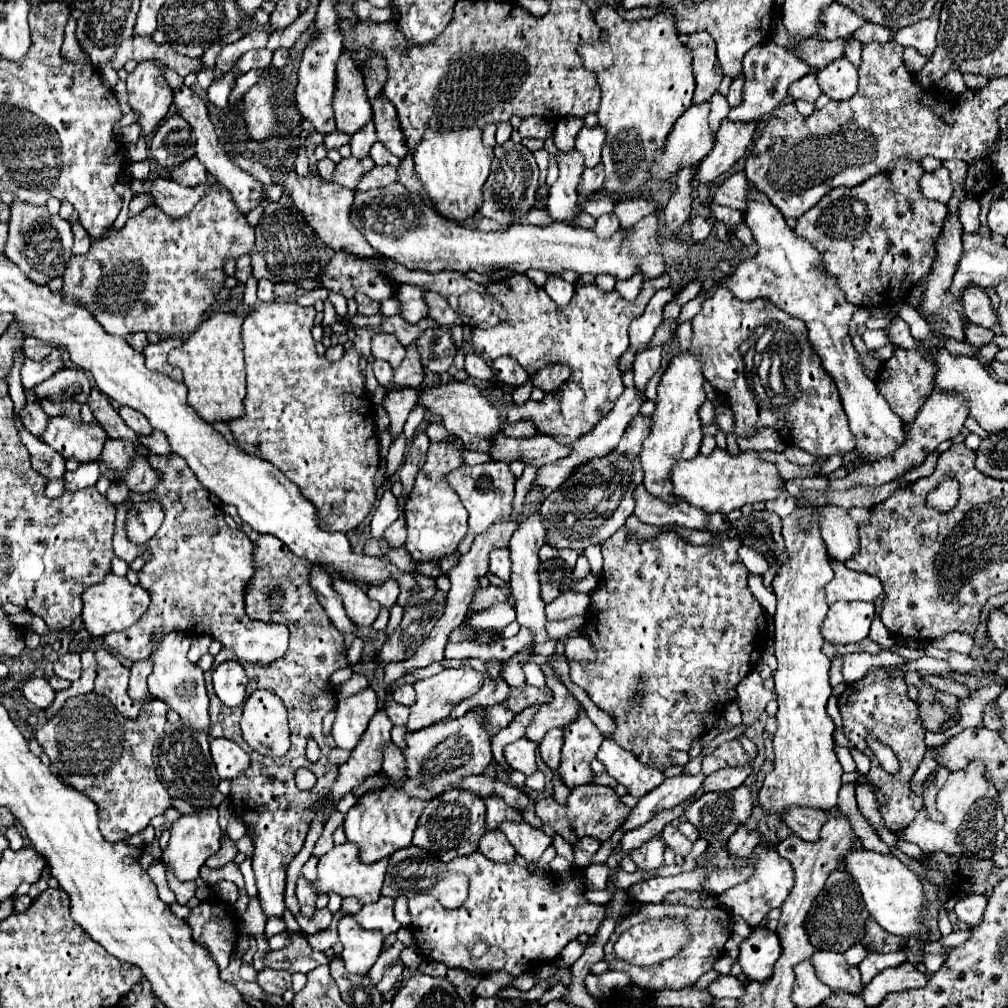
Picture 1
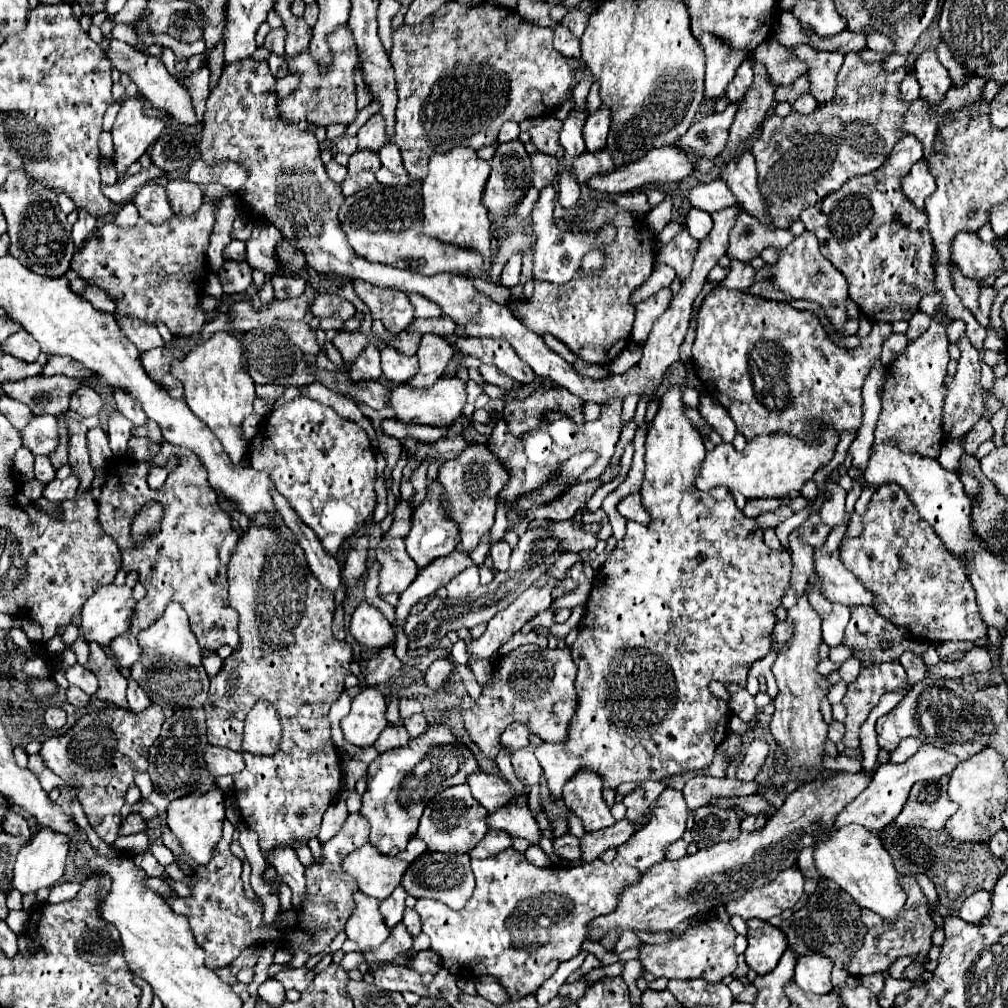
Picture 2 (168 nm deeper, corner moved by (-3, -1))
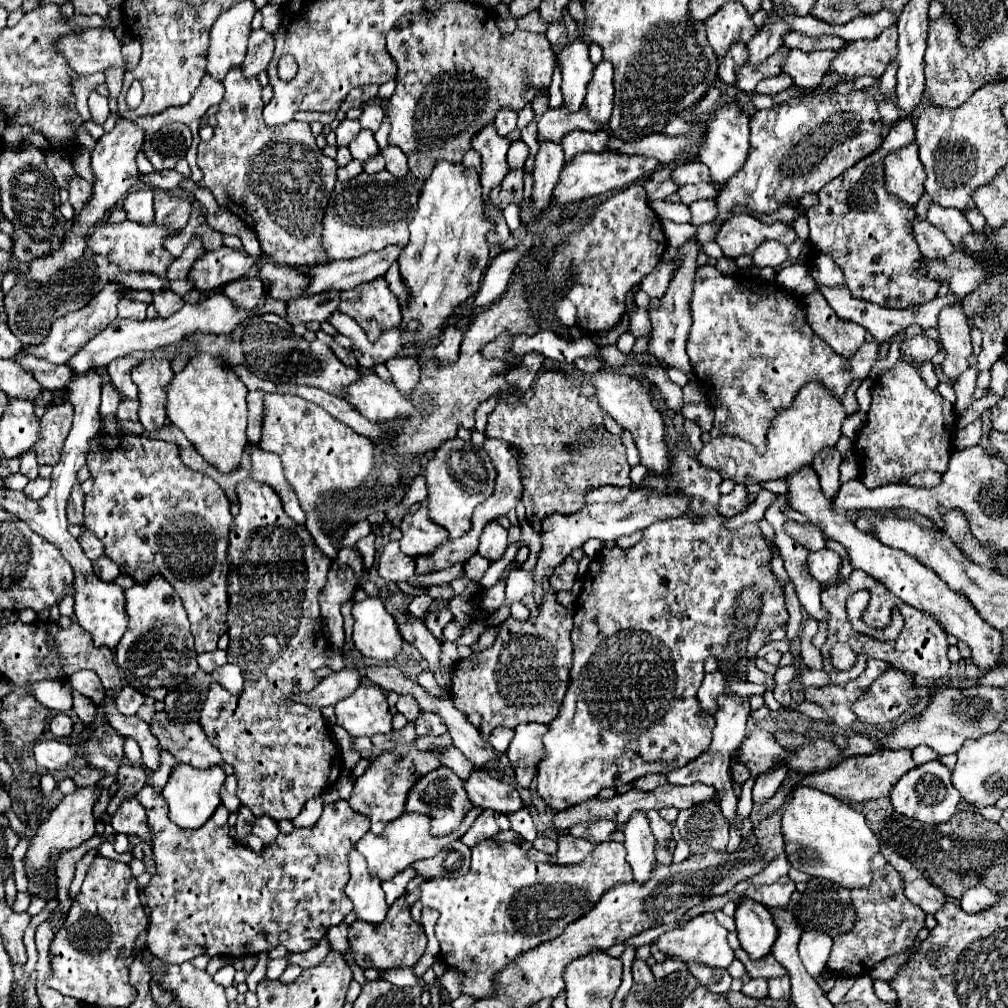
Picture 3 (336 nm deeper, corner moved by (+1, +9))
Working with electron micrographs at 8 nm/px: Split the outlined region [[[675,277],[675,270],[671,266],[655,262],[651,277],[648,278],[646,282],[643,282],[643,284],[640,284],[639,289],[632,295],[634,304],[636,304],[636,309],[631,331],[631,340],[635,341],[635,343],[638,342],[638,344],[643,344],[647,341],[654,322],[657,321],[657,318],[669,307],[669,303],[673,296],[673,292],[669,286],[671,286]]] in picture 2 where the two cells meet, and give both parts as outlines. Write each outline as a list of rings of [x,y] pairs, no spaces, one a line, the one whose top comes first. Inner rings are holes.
[[[655,262],[651,277],[643,284],[640,284],[639,289],[632,295],[634,304],[637,305],[637,303],[649,298],[663,287],[671,286],[675,277],[675,270],[671,266]]]
[[[663,287],[657,293],[649,298],[637,303],[633,327],[631,331],[631,340],[643,344],[647,341],[649,333],[657,318],[669,307],[673,292],[669,287]]]

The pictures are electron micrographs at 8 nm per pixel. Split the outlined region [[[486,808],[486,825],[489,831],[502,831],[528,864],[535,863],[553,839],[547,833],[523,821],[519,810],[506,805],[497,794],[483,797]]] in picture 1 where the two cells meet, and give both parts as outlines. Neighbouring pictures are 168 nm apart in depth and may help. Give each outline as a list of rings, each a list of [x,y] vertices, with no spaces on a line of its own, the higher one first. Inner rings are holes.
[[[497,794],[483,797],[486,808],[486,825],[489,831],[498,830],[502,821],[523,822],[519,810],[506,805],[502,797]]]
[[[502,821],[498,827],[508,841],[514,846],[528,864],[535,863],[547,847],[552,845],[553,839],[547,833],[529,825],[526,822]]]

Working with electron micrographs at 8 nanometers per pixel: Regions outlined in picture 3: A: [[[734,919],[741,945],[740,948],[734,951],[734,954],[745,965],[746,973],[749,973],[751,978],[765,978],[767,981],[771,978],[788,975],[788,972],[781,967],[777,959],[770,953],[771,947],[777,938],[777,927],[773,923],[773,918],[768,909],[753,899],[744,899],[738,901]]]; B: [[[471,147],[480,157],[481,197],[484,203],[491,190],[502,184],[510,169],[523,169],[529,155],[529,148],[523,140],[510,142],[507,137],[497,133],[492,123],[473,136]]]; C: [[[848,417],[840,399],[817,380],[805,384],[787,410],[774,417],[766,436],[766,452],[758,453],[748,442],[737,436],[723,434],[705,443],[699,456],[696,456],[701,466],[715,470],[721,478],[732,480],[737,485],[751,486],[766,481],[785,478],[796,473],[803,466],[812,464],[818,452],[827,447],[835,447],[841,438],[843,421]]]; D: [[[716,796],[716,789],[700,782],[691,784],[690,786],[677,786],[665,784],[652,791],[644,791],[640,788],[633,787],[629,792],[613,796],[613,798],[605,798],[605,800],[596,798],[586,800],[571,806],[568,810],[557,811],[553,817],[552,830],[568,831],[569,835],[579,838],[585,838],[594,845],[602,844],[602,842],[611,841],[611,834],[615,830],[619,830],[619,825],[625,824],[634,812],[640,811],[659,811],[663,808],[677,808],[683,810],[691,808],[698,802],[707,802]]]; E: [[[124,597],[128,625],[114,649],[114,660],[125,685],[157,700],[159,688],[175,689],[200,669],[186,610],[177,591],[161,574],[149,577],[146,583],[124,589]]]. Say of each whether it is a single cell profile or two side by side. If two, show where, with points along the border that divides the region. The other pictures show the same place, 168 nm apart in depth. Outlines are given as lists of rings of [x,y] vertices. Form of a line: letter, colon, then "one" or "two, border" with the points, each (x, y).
A: two, border (740, 948), (754, 958), (767, 955), (769, 952)
B: two, border (511, 142), (506, 150), (506, 161), (509, 169)
C: one
D: two, border (618, 826), (611, 820), (598, 819), (591, 823), (577, 823), (567, 830)
E: one

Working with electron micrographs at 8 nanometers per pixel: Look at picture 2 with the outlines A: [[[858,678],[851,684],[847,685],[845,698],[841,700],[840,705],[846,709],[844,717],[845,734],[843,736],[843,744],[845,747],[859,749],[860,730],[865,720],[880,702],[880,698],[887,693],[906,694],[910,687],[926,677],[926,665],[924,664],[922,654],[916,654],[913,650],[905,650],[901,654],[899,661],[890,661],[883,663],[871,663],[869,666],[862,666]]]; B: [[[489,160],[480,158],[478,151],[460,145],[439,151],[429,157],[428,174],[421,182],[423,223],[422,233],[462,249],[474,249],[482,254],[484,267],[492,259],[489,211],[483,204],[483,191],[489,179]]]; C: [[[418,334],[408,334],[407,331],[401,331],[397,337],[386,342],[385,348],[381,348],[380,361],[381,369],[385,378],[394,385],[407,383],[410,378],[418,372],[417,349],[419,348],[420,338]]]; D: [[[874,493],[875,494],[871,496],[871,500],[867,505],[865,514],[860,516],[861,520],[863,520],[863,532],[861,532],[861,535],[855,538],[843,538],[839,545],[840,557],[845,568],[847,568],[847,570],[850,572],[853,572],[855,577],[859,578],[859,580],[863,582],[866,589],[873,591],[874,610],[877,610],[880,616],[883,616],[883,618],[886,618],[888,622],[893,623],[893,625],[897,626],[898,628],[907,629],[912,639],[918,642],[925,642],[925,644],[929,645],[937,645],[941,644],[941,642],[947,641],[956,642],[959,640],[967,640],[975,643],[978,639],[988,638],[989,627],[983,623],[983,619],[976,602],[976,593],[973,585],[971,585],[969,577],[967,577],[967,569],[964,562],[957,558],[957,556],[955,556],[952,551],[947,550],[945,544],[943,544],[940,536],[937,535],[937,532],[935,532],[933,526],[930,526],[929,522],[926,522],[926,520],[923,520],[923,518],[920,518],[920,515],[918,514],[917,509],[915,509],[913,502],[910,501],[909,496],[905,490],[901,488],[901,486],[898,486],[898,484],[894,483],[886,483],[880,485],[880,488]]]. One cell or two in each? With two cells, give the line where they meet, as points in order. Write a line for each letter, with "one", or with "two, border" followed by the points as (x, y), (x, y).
A: two, border (898, 661), (906, 672), (909, 687)
B: one
C: two, border (387, 345), (392, 345), (403, 353), (415, 355)
D: one

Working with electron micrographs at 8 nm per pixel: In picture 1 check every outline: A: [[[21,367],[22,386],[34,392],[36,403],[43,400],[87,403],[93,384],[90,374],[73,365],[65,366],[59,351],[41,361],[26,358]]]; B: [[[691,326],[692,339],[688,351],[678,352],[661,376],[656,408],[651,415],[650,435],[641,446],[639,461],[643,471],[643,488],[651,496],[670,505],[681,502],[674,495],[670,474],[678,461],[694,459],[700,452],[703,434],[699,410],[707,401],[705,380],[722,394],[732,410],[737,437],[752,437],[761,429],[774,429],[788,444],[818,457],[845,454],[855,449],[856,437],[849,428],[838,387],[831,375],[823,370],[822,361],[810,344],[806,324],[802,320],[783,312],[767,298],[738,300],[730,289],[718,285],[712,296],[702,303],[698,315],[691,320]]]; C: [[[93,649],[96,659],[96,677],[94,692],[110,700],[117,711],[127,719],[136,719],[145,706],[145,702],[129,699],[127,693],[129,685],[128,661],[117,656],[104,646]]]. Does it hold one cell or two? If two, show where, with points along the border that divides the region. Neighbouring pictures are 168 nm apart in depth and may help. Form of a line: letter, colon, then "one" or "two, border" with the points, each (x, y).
A: two, border (65, 366), (48, 378), (31, 389)
B: two, border (688, 351), (698, 359), (701, 373), (705, 379)
C: one

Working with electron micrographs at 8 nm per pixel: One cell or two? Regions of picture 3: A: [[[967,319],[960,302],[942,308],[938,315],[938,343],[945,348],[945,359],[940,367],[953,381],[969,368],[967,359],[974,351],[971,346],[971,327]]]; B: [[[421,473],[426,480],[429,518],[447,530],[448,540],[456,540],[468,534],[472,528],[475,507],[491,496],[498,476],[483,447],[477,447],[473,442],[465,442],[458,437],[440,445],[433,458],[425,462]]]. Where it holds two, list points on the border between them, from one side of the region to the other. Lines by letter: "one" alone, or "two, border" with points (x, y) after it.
A: one
B: one

